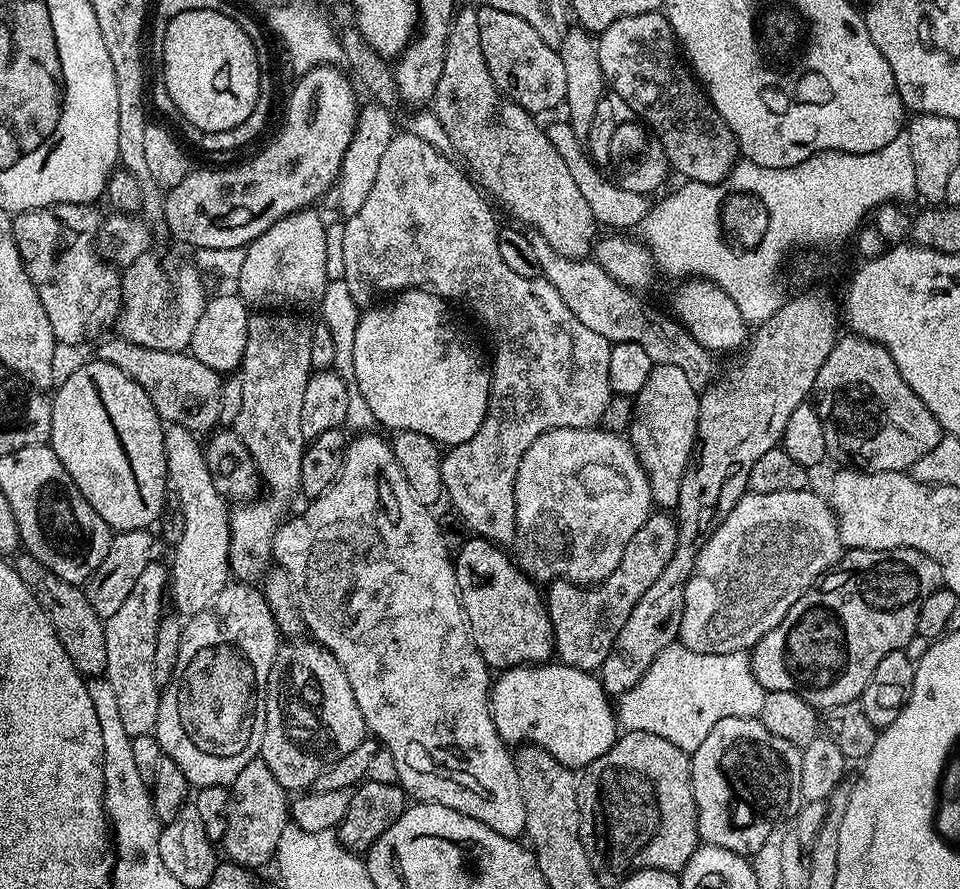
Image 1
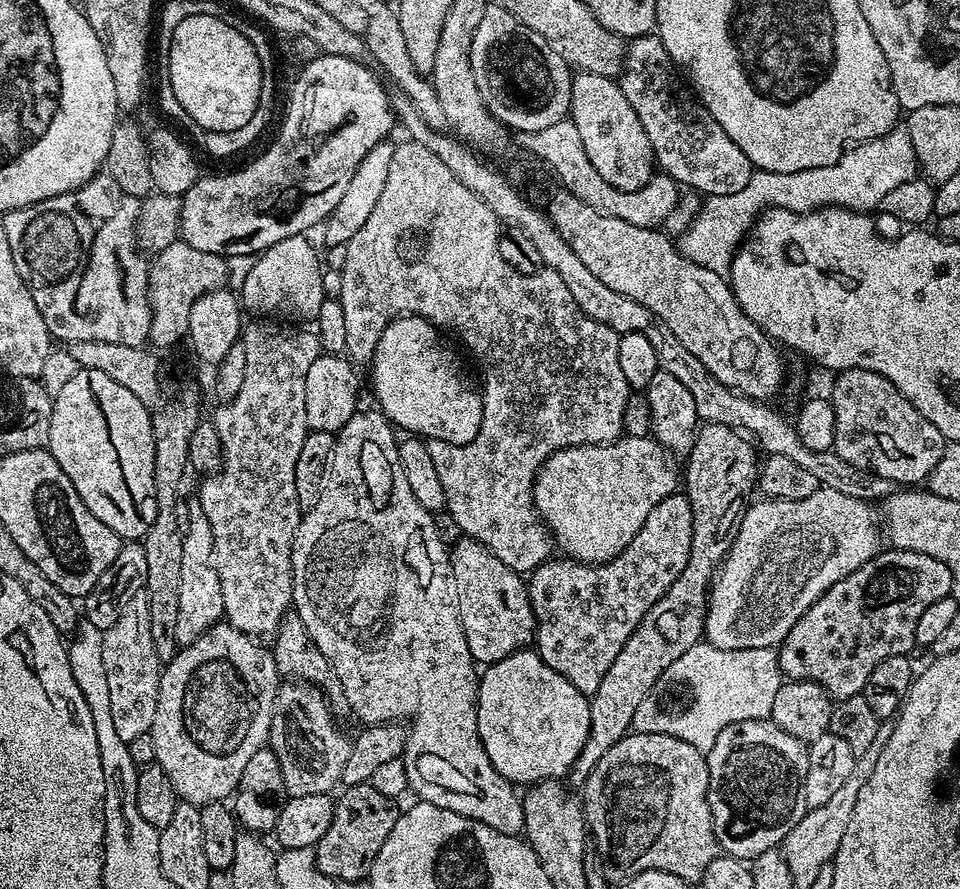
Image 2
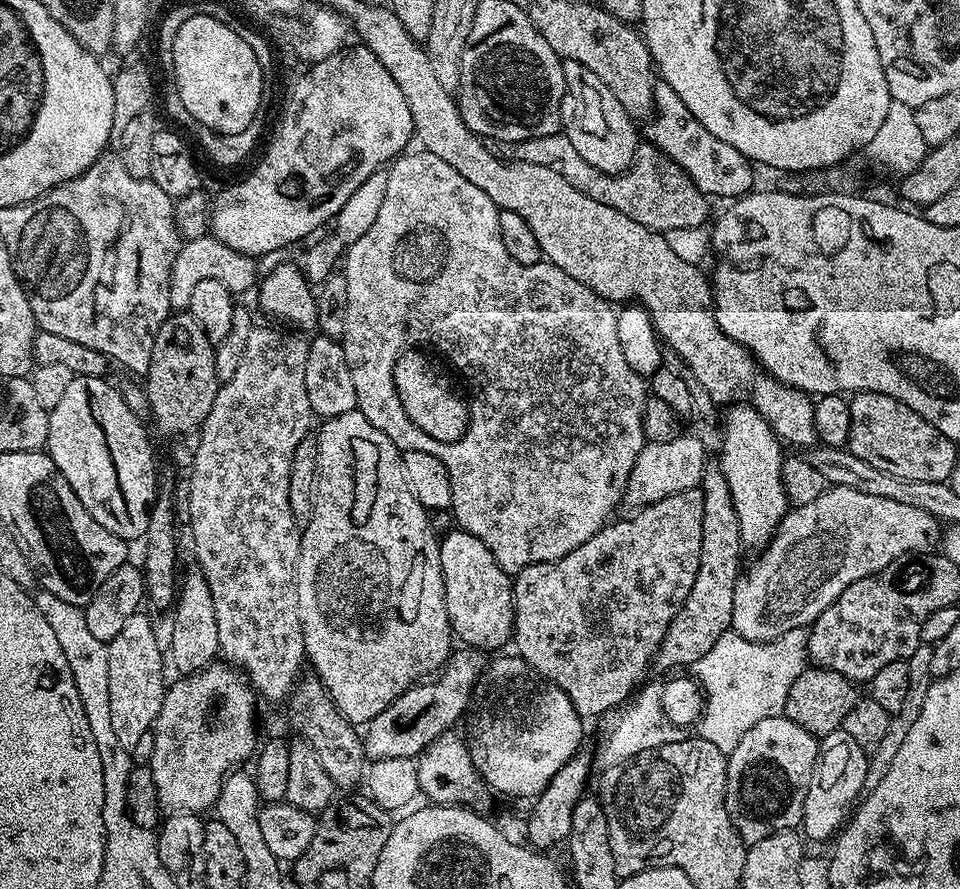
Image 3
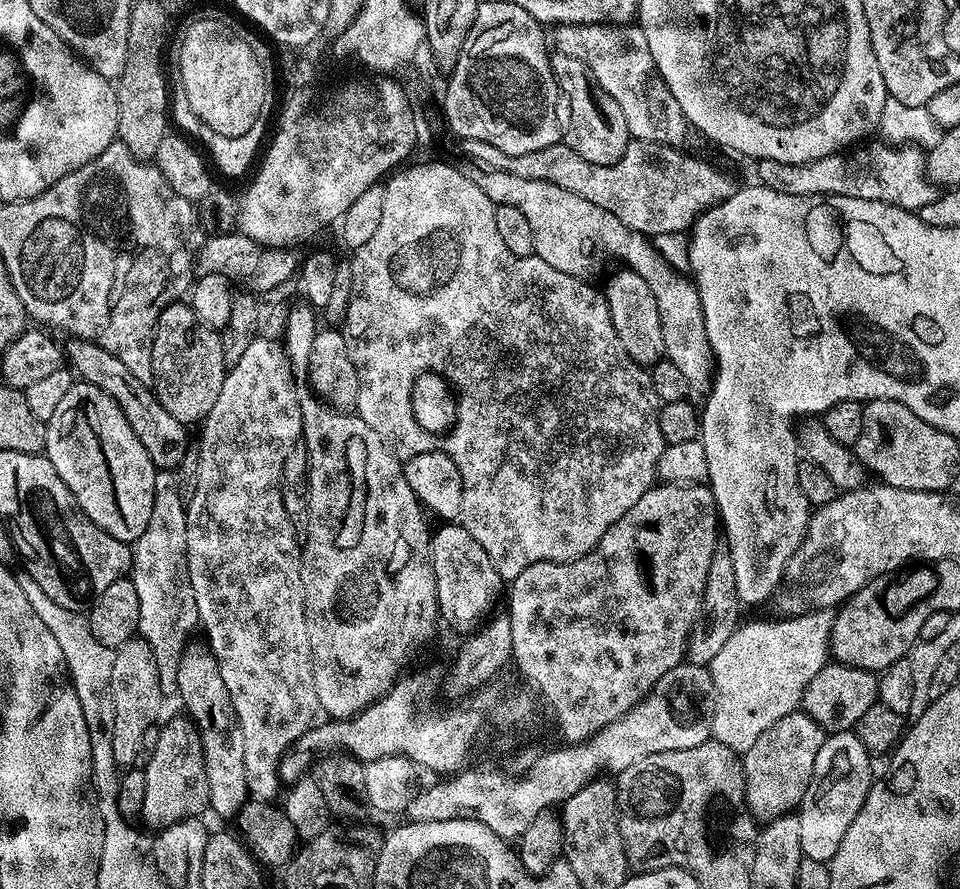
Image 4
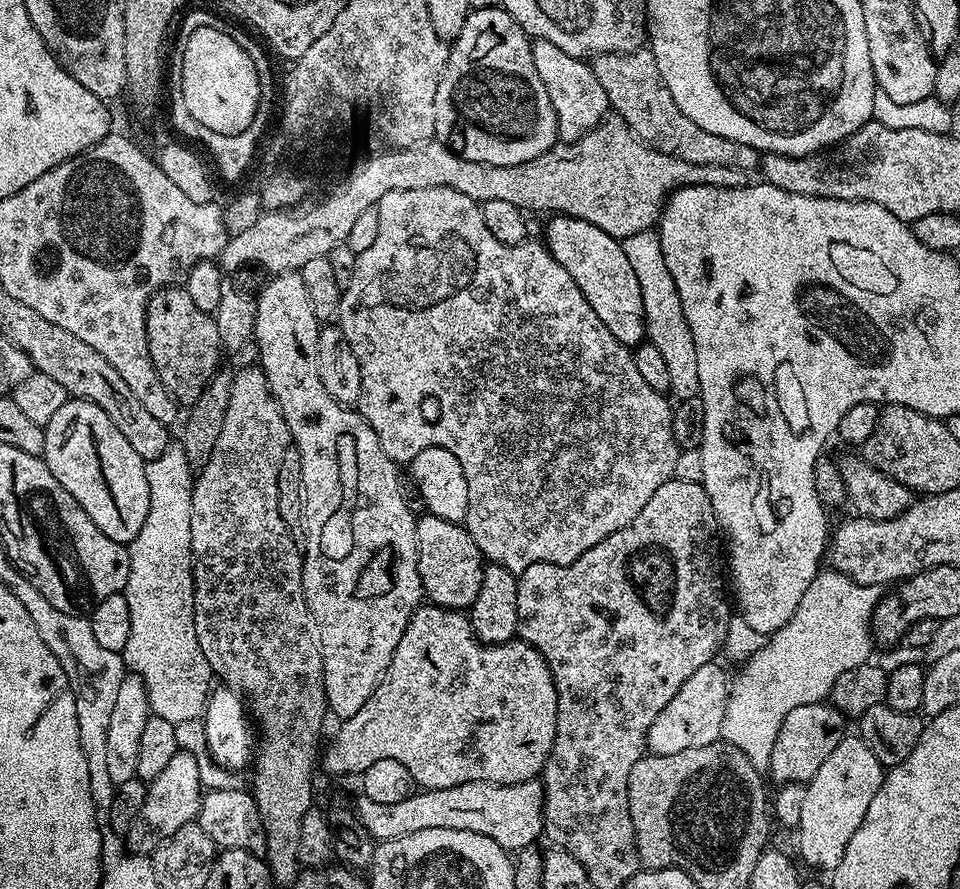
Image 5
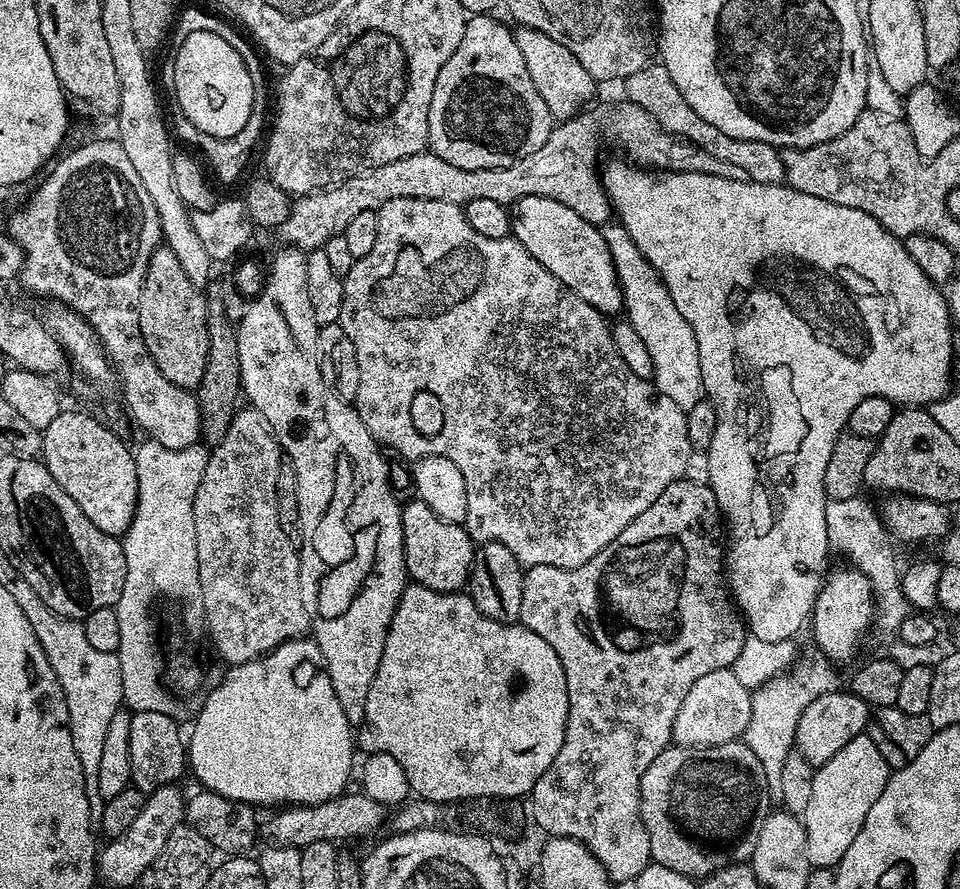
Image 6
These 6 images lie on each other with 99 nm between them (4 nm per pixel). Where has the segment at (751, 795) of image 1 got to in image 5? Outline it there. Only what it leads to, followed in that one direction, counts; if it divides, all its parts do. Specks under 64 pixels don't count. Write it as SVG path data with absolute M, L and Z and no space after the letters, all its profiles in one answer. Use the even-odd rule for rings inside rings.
M831 703L794 706L794 710L790 710L790 714L786 714L782 722L782 730L778 730L778 742L774 744L774 754L770 754L770 762L766 769L770 780L772 775L774 785L807 785L808 781L814 778L814 774L818 774L822 762L830 758L834 746L838 746L838 742L844 740L846 735L844 723L846 723L844 713L833 708Z

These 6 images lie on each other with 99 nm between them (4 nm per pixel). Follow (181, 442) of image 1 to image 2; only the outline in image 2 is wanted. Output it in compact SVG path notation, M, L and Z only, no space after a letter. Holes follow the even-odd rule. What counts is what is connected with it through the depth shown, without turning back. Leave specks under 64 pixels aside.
M199 503L188 506L188 529L182 538L182 583L178 593L178 622L174 625L177 645L193 644L206 630L221 623L224 614L222 582L218 582L218 570L212 561L214 534L210 534L210 522Z

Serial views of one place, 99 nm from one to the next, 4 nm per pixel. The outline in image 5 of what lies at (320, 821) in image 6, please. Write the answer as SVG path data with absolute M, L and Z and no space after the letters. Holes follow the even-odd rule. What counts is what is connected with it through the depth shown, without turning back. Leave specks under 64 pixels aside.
M539 779L521 784L462 782L462 786L417 790L410 798L389 804L363 795L357 800L355 814L376 842L406 838L406 834L422 830L474 830L474 834L486 834L486 838L494 838L498 846L515 854L521 848L533 847L544 830L544 785Z

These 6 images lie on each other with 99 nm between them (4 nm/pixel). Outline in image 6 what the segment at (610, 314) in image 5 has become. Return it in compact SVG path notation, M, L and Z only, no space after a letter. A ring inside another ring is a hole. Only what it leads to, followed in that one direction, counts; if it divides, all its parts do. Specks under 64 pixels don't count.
M527 196L511 205L512 218L511 239L517 240L562 286L574 290L582 302L590 302L600 312L619 313L624 307L624 289L618 282L618 274L614 270L614 258L610 248L606 246L604 233L599 227L586 218L574 214L570 206L562 206L562 202L554 202L554 198L538 198Z

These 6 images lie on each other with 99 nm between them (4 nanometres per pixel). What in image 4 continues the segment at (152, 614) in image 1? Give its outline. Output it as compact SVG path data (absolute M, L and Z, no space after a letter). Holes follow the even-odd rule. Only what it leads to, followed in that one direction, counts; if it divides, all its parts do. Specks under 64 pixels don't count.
M143 638L127 640L121 648L114 651L114 671L110 677L110 694L114 698L114 758L121 766L132 766L137 763L140 748L145 747L144 735L157 723L160 707L164 704L165 689L160 683L160 671L152 653L152 647Z

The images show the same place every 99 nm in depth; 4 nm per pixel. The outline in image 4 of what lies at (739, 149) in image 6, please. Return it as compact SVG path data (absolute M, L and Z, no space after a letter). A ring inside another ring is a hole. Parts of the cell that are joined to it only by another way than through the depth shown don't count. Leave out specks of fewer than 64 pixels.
M557 23L550 32L550 44L555 51L578 58L582 66L596 79L598 86L618 102L626 117L629 137L633 140L649 140L655 144L683 145L690 133L690 125L682 110L670 94L666 82L654 66L654 54L646 42L646 34L639 26L609 26L602 24Z

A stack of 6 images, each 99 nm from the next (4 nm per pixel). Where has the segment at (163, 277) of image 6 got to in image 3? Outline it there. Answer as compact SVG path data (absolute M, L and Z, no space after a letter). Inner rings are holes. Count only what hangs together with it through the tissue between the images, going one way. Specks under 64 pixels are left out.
M177 311L162 322L162 326L158 330L158 338L154 338L154 350L150 354L150 366L146 373L146 379L148 379L148 384L146 383L147 411L150 415L152 414L152 420L162 435L180 438L185 433L197 431L203 424L206 414L210 414L210 406L214 406L214 398L222 383L216 377L214 370L215 353L213 341L206 338L202 326L198 326L198 322L193 318L191 312Z

